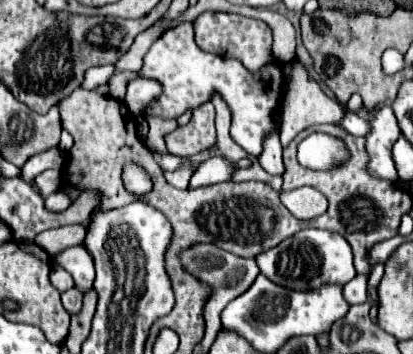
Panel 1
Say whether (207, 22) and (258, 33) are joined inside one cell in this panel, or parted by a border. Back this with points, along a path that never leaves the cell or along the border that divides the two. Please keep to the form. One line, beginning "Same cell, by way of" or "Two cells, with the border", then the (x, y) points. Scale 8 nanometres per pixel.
Same cell, by way of (233, 29)

